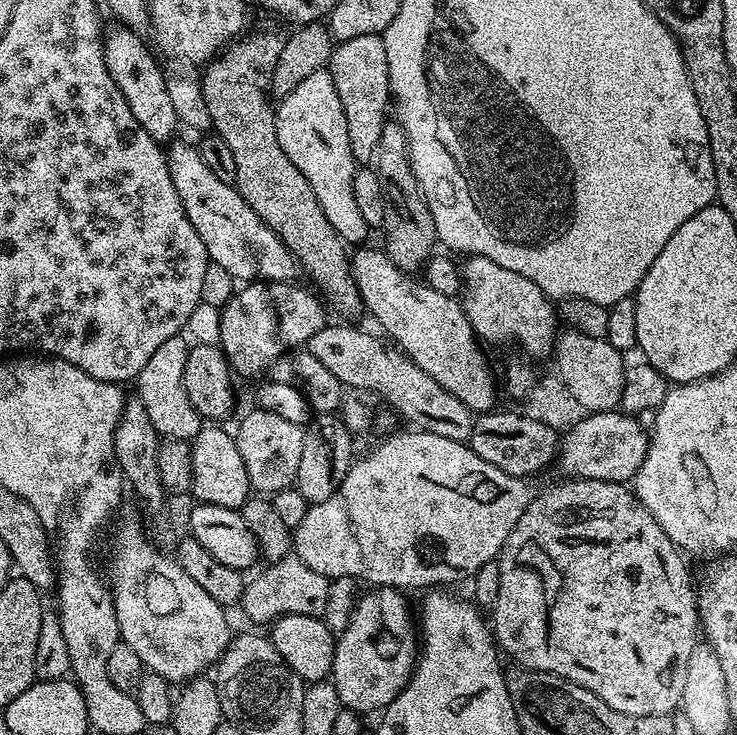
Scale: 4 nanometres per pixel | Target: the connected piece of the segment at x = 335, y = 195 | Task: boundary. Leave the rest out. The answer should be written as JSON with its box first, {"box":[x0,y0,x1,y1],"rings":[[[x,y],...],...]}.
{"box":[275,70,370,246],"rings":[[[325,70],[315,72],[298,83],[298,86],[279,101],[275,109],[278,142],[286,150],[286,158],[298,166],[298,170],[310,182],[322,214],[326,214],[330,226],[348,246],[360,246],[370,235],[366,218],[354,202],[354,174],[358,162],[350,150],[350,134],[346,134],[346,114],[334,90],[334,78]]]}

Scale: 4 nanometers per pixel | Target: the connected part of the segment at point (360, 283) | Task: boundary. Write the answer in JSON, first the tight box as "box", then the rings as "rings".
{"box":[350,247,497,414],"rings":[[[357,247],[350,256],[352,277],[362,294],[367,315],[369,317],[372,315],[384,327],[383,335],[395,347],[412,359],[419,368],[426,370],[426,374],[430,374],[430,378],[434,378],[434,382],[438,382],[442,390],[454,394],[454,398],[458,398],[458,402],[462,402],[473,414],[493,411],[497,407],[496,376],[492,373],[483,350],[480,349],[481,341],[466,318],[463,303],[457,297],[438,294],[438,290],[421,282],[415,275],[403,272],[401,268],[394,266],[388,253],[379,247],[376,247],[377,249],[368,247]]]}

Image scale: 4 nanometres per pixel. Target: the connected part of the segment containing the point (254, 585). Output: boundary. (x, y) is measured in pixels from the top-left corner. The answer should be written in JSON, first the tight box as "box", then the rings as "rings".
{"box":[239,554,328,625],"rings":[[[294,554],[282,558],[278,562],[268,564],[265,572],[249,579],[244,586],[244,597],[239,607],[256,624],[271,625],[272,621],[286,614],[306,614],[307,616],[325,615],[328,608],[328,577],[318,574],[318,570],[310,570],[306,562],[302,562]]]}

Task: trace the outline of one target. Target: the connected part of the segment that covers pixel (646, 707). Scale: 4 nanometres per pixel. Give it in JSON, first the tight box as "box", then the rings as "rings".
{"box":[490,478,698,716],"rings":[[[568,478],[563,482],[565,484],[556,484],[532,499],[522,518],[518,518],[510,538],[506,538],[504,549],[499,554],[498,598],[495,608],[490,612],[490,624],[494,629],[494,639],[499,651],[505,657],[513,656],[516,659],[513,661],[519,667],[533,672],[549,672],[590,690],[590,694],[622,714],[667,716],[675,713],[680,708],[682,686],[686,686],[686,666],[690,662],[690,650],[698,643],[698,592],[694,584],[692,588],[692,576],[688,573],[689,561],[682,555],[681,549],[670,542],[662,526],[658,526],[650,510],[642,506],[631,487],[614,482],[575,478]]]}

